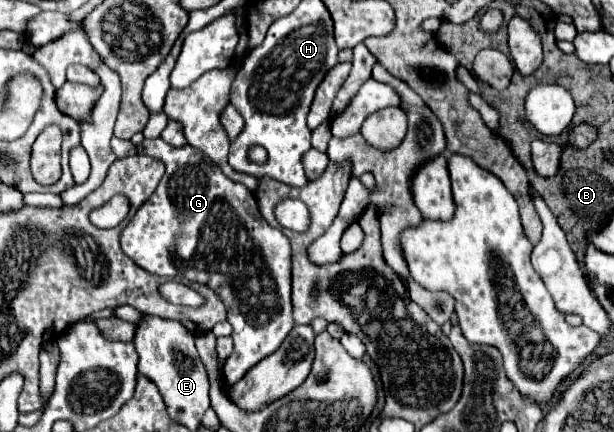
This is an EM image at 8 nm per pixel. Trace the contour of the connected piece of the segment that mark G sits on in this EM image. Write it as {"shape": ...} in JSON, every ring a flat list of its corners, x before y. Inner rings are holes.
{"shape":[[168,144,168,174,126,224,120,246,150,274,186,278,218,294,234,328,234,352,222,368,226,384,236,384,254,364,278,350,294,326,288,238,268,228,244,184,226,178,218,164,190,144,180,148]]}

